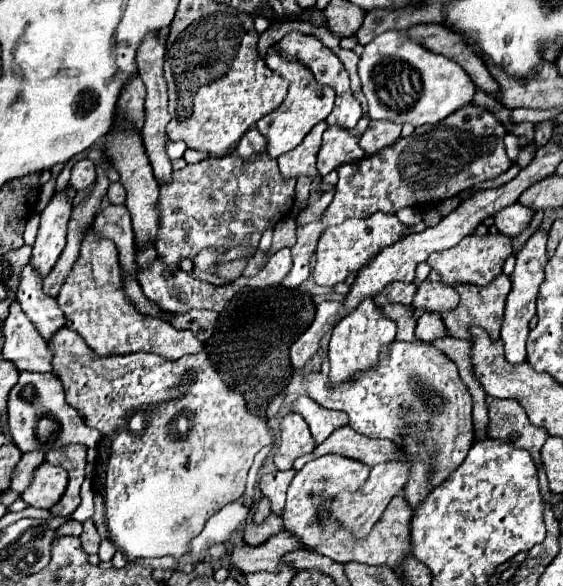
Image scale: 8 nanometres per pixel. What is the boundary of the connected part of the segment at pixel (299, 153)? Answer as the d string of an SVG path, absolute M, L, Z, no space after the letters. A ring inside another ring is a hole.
M324 121L318 123L304 137L304 141L298 147L294 147L292 151L288 151L288 153L280 155L280 159L276 159L284 181L298 179L298 177L310 177L310 179L316 179L318 177L318 171L316 171L316 155L318 155L320 139L322 139L322 133L324 133L326 127L328 125Z

